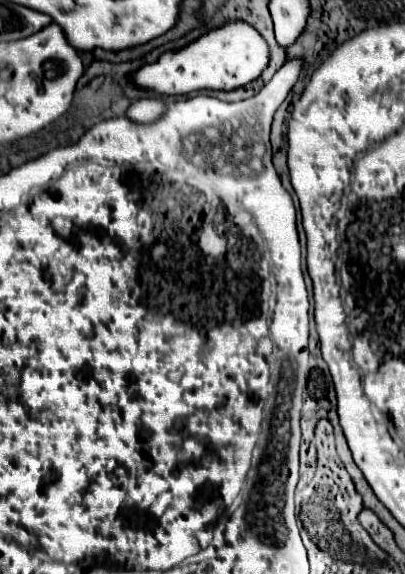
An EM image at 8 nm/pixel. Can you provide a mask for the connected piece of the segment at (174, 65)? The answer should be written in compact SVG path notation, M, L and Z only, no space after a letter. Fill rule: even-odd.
M229 20L215 30L205 32L179 50L167 50L153 64L145 64L131 74L137 88L157 92L161 96L189 94L195 90L235 90L257 80L269 66L269 46L265 38L243 20Z

